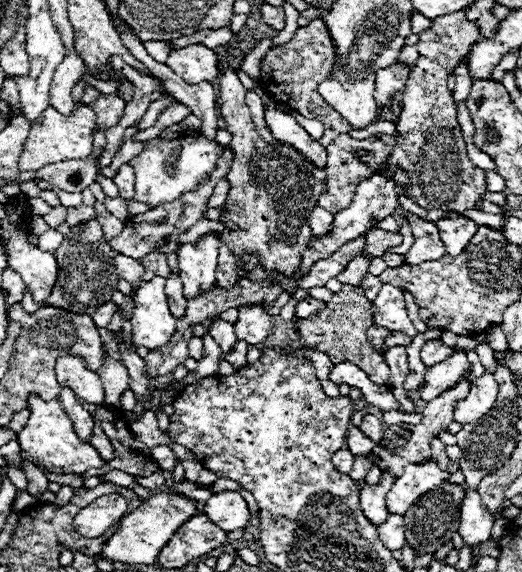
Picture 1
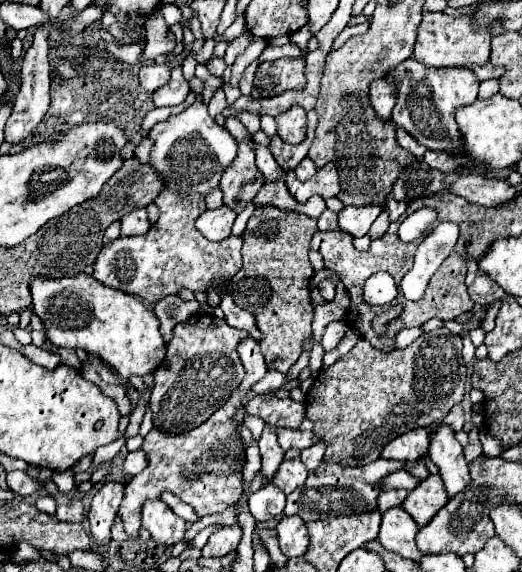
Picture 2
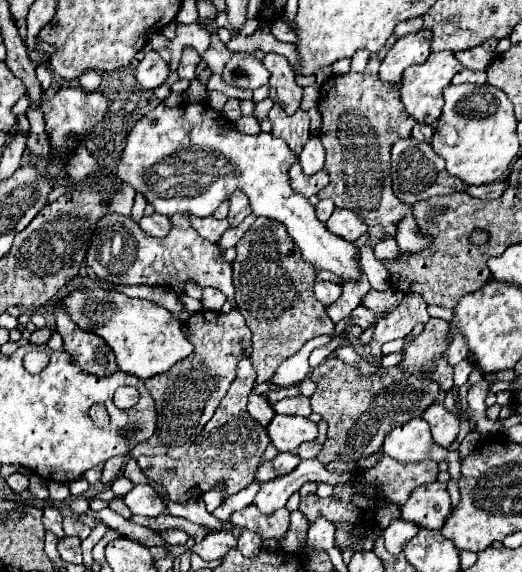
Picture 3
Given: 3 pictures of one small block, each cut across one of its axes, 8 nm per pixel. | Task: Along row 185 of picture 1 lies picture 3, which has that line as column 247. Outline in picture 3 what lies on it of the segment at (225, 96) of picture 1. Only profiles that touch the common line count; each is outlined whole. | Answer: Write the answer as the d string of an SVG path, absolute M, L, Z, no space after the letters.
M256 218L250 230L236 244L236 254L238 256L232 262L236 302L240 306L240 314L254 334L254 352L250 360L258 374L256 384L262 384L268 382L278 366L296 354L308 340L320 334L332 334L334 322L326 314L326 308L314 298L314 266L308 266L300 258L300 254L294 250L292 238L288 238L280 222Z

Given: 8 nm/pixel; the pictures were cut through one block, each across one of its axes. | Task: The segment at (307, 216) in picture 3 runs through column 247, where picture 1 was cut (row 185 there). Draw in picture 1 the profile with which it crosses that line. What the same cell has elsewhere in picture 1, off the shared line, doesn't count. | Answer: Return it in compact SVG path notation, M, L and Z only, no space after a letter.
M182 136L174 140L152 138L144 142L144 150L130 160L136 172L136 186L134 186L134 200L156 208L158 204L166 204L176 200L182 192L194 190L200 178L216 168L216 160L222 154L220 146L210 142L206 136Z

